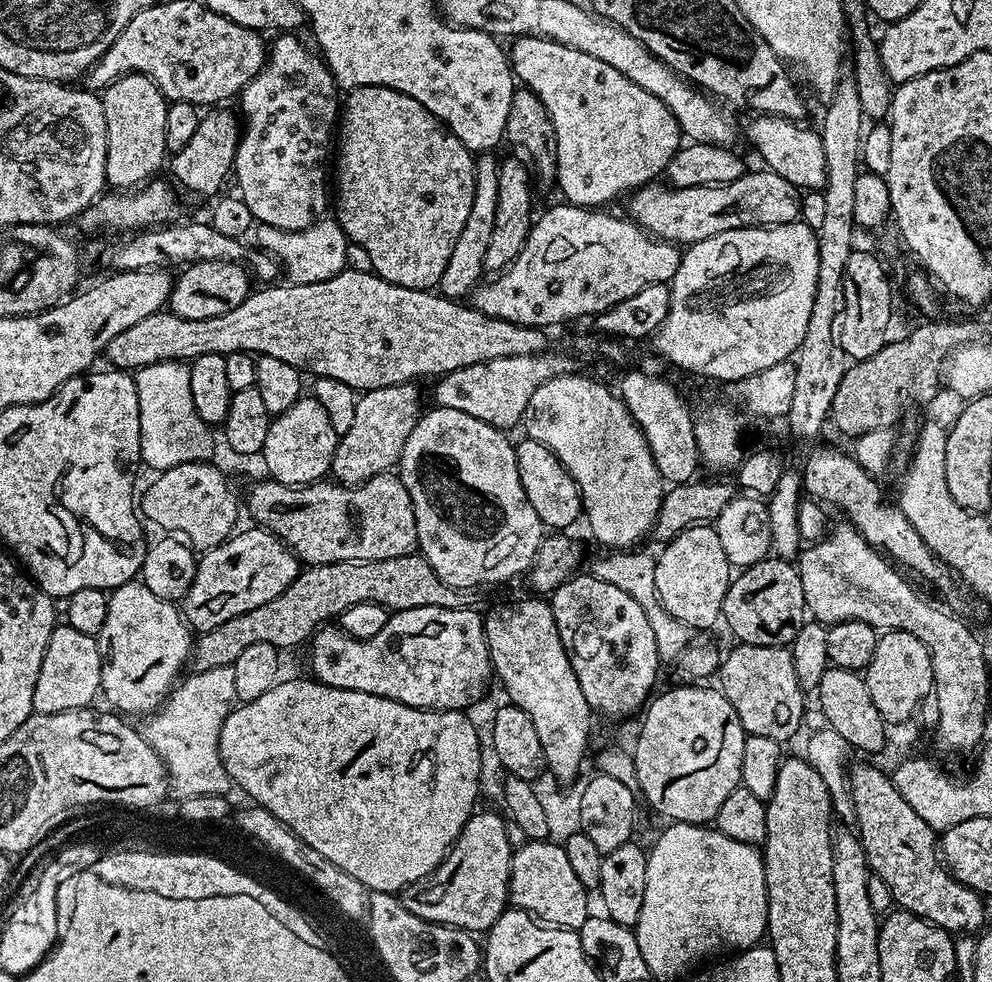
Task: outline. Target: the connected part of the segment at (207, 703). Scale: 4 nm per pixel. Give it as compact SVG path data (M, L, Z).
M231 667L192 672L185 675L169 692L167 700L145 719L148 721L142 727L144 741L164 763L171 791L177 792L177 797L227 797L229 791L233 791L232 779L226 774L226 766L222 766L220 757L220 731L222 722L226 722L237 703Z

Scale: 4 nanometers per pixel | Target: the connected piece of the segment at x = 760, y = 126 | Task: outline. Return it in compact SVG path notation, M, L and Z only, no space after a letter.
M756 114L751 117L749 122L742 132L748 135L750 143L756 147L758 155L764 159L763 167L774 174L782 174L782 178L786 178L786 182L790 182L794 187L801 190L820 190L828 182L826 174L826 150L822 150L822 138L819 131L815 127L803 128L803 123L788 120L785 116L765 116Z

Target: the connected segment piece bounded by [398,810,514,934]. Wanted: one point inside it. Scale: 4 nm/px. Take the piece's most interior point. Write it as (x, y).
(469, 890)

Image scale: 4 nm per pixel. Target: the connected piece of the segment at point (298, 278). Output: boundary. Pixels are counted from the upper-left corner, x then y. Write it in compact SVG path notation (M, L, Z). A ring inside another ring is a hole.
M319 219L300 231L284 231L269 224L259 223L254 230L255 243L280 261L281 269L291 284L313 284L328 281L345 271L349 241L334 220Z

